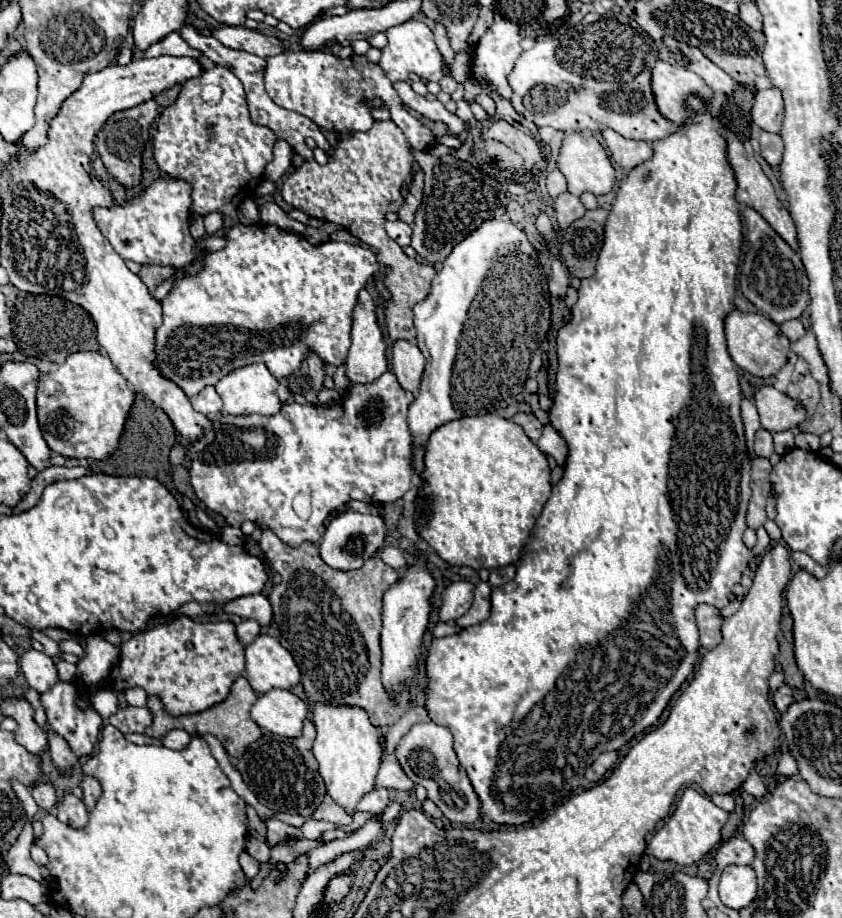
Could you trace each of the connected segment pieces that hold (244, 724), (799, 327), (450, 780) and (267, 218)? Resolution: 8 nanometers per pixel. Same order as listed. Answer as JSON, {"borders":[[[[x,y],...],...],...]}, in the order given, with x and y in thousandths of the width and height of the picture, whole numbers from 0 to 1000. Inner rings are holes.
{"borders":[[[[285,737],[283,742],[278,742],[276,755],[264,766],[259,766],[257,770],[245,772],[240,777],[230,777],[230,779],[202,781],[192,772],[192,766],[188,764],[188,759],[178,759],[176,766],[173,766],[173,770],[181,777],[181,790],[172,795],[173,798],[171,797],[171,800],[176,803],[195,803],[204,794],[219,794],[226,801],[254,801],[254,803],[259,803],[264,807],[264,812],[266,812],[266,816],[268,816],[268,820],[273,825],[285,825],[292,818],[292,814],[297,809],[302,809],[311,801],[309,798],[309,792],[297,783],[297,770],[302,768],[304,761],[306,761],[304,753],[299,753],[299,748],[295,746],[295,742],[290,737]]],[[[941,347],[941,350],[931,350],[931,352],[926,352],[924,356],[926,356],[929,365],[931,365],[931,367],[936,367],[938,371],[945,371],[945,369],[950,369],[950,367],[957,363],[955,354],[952,354],[948,347]]],[[[494,788],[470,812],[470,827],[477,840],[489,849],[489,853],[501,855],[530,892],[537,897],[561,899],[570,892],[570,868],[565,866],[553,840],[546,836],[544,825],[537,816],[537,798],[518,788]]],[[[316,219],[316,221],[309,223],[309,236],[311,236],[311,243],[314,245],[328,245],[330,249],[342,252],[342,254],[359,256],[361,249],[363,249],[361,243],[344,239],[325,219]]]]}

